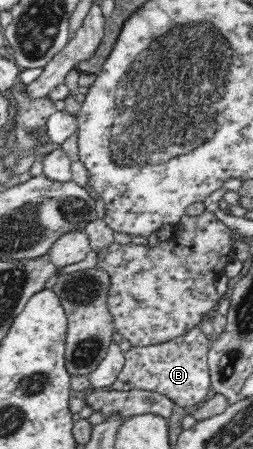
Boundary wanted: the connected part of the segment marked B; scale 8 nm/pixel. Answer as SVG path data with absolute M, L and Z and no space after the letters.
M200 325L192 330L164 342L150 346L132 346L125 352L125 363L122 372L112 389L126 391L132 388L151 390L172 399L178 406L192 407L202 402L210 392L210 371L207 354L210 348L209 338L202 333Z

